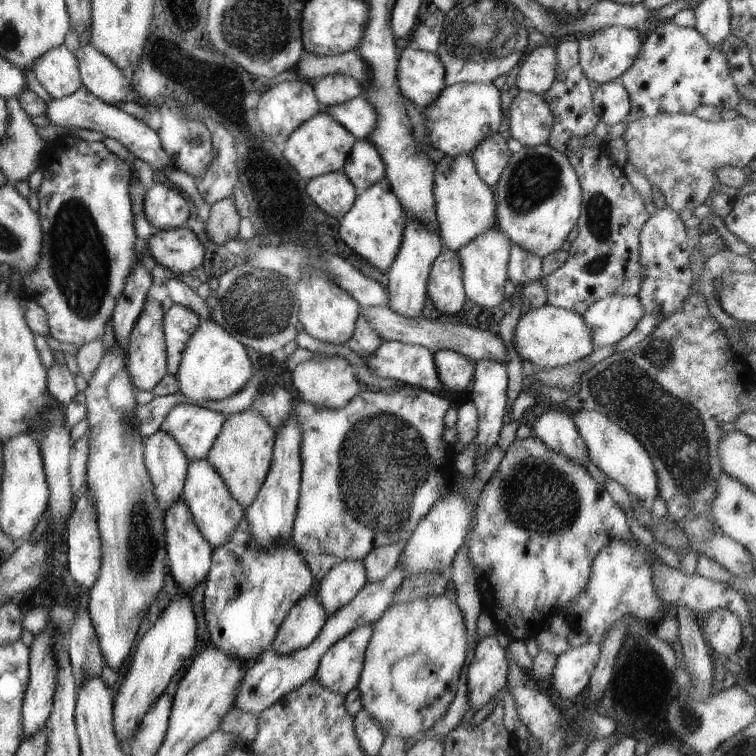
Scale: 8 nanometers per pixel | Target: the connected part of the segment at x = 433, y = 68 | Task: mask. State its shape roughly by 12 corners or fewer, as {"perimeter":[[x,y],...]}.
{"perimeter":[[404,48],[400,94],[421,110],[444,87],[433,53]]}

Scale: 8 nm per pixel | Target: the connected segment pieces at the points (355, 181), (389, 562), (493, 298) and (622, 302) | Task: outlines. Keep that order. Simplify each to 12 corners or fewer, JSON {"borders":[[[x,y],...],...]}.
{"borders":[[[356,139],[341,172],[360,193],[384,178],[375,147]],[[404,542],[373,547],[361,560],[366,582],[383,580],[398,564]],[[491,227],[455,252],[467,299],[503,297],[511,242]],[[611,293],[582,317],[594,348],[613,346],[643,317],[638,296]]]}

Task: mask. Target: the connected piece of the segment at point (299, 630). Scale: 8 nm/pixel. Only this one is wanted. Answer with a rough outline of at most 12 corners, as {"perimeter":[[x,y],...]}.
{"perimeter":[[316,594],[283,617],[270,647],[280,655],[306,647],[326,618]]}

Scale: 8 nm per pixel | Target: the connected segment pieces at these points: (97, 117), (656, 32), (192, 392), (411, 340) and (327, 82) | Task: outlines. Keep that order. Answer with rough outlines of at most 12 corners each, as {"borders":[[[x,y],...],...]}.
{"borders":[[[81,85],[46,102],[50,124],[120,142],[151,170],[175,168],[157,131]],[[657,22],[616,81],[628,121],[735,110],[725,53]],[[209,318],[174,378],[193,403],[231,396],[252,372],[245,347]],[[387,306],[359,307],[382,341],[447,349],[472,363],[502,363],[505,346],[456,319],[408,319]],[[325,75],[312,87],[321,109],[362,92],[345,75]]]}

